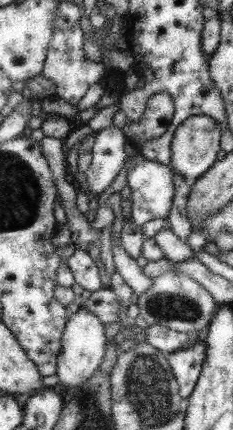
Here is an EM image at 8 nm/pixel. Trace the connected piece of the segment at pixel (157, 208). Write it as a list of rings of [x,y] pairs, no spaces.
[[[144,159],[130,167],[126,177],[126,185],[131,190],[128,196],[132,201],[131,212],[129,213],[132,224],[140,227],[150,219],[165,218],[169,209],[173,206],[172,199],[176,192],[176,185],[173,184],[172,170],[169,165]]]

